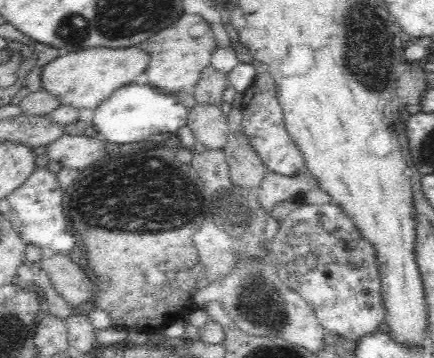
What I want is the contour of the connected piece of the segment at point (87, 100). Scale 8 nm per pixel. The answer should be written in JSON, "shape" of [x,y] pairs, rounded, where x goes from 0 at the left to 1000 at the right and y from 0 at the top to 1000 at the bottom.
{"shape":[[[320,123],[288,134],[247,134],[247,128],[191,134],[175,145],[138,151],[134,162],[111,176],[97,223],[104,251],[127,257],[145,277],[145,288],[187,302],[221,302],[263,254],[304,235],[316,212],[327,201],[334,204],[350,165],[348,145],[325,134]]]}

